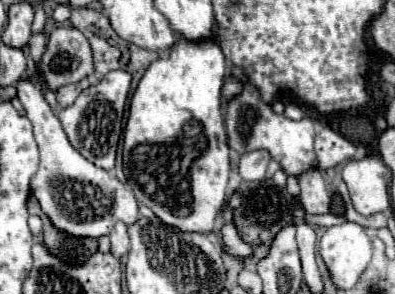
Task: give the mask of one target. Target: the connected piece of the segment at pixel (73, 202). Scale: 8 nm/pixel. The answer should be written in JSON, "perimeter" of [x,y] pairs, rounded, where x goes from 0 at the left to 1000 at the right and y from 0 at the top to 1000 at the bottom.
{"perimeter":[[[73,272],[43,279],[43,327],[58,347],[68,401],[84,422],[99,497],[99,571],[78,605],[78,653],[99,680],[104,714],[124,735],[144,782],[165,782],[195,810],[251,810],[281,789],[296,748],[337,762],[352,735],[337,646],[301,619],[281,585],[246,571],[210,537],[170,476],[149,401],[119,354],[99,293]]]}

